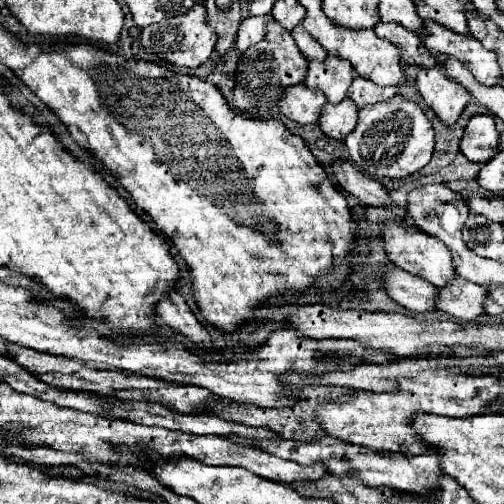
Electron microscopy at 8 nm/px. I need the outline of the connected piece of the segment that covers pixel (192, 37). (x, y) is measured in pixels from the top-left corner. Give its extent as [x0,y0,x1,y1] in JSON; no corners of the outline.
[140,4,216,68]

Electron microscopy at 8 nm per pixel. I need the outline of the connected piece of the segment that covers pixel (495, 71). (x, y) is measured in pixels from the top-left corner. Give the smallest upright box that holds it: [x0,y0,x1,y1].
[424,20,502,86]

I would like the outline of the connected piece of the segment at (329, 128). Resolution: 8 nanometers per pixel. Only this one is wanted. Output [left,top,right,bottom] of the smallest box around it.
[318,98,358,140]

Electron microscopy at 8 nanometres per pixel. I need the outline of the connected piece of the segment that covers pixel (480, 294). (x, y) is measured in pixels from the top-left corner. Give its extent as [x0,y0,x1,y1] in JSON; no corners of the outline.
[436,276,486,322]

